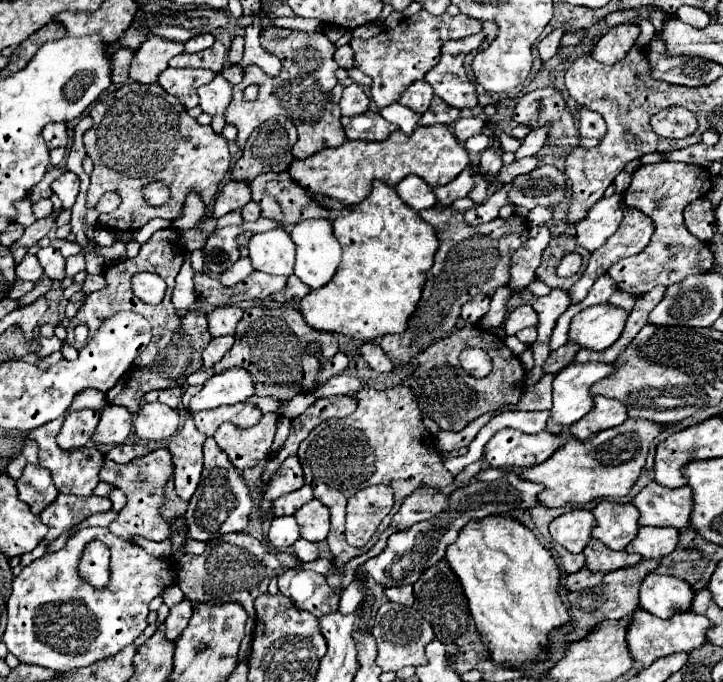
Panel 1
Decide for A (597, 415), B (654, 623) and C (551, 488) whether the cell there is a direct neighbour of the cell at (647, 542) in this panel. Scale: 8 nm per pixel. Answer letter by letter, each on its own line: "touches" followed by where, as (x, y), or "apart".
A: apart
B: apart
C: apart

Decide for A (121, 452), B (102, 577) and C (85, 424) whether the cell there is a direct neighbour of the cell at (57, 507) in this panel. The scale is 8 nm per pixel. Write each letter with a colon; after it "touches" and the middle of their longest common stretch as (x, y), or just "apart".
A: apart
B: apart
C: apart

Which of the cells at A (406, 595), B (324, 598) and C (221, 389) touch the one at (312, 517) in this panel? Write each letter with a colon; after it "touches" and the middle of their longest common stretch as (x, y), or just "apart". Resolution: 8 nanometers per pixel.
A: apart
B: apart
C: apart

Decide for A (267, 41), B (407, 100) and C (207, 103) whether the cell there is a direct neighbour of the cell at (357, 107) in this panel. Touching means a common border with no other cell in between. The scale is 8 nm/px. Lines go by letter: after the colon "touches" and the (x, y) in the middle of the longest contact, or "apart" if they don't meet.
A: touches (340, 110)
B: apart
C: apart

